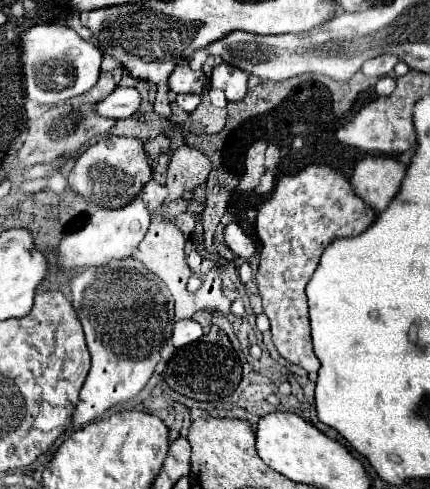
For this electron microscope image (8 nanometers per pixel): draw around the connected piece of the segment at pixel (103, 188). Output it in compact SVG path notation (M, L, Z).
M107 136L89 146L79 156L67 180L69 186L77 194L81 194L87 202L103 208L119 208L129 204L141 192L141 188L151 180L151 164L139 138Z

